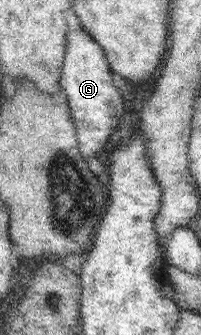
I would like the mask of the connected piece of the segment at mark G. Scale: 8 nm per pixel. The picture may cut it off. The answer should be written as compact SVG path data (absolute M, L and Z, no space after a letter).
M85 27L77 33L67 31L67 46L61 68L60 86L68 97L71 117L78 135L78 146L82 158L89 162L91 156L105 154L105 145L111 133L117 128L123 115L123 98L113 81L109 61L101 45L87 34Z

